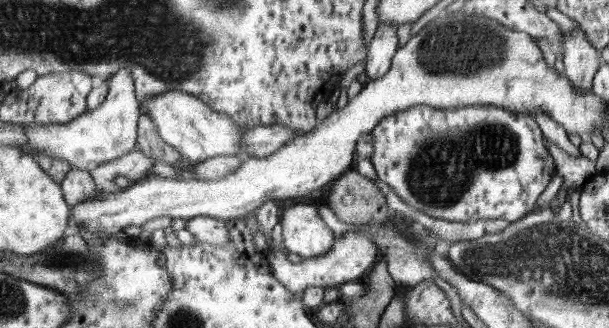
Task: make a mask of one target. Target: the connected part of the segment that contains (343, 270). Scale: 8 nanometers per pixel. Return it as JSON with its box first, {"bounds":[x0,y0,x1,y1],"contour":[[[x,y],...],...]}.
{"bounds":[268,226,380,297],"contour":[[[274,226],[272,229],[271,240],[275,247],[270,247],[268,242],[268,258],[269,263],[272,265],[272,273],[274,277],[278,277],[278,281],[282,282],[286,287],[298,297],[306,289],[315,288],[332,288],[340,286],[346,282],[355,282],[358,278],[362,277],[370,267],[380,258],[379,248],[376,243],[372,241],[370,235],[357,234],[356,231],[350,231],[346,235],[338,236],[338,241],[333,248],[330,248],[328,253],[304,259],[302,263],[292,264],[288,261],[288,251],[284,248],[284,241],[282,239],[282,226]]]}

